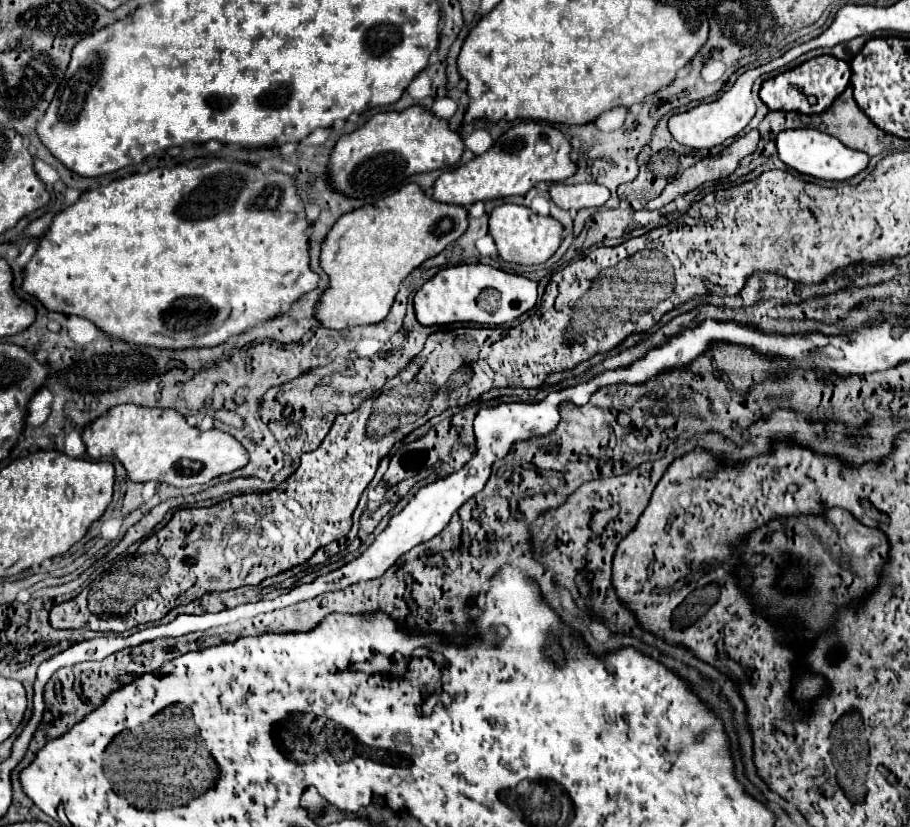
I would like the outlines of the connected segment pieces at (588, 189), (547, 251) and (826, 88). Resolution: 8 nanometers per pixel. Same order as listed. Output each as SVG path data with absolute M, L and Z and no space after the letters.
M555 183L549 187L551 199L565 211L579 211L583 207L601 207L609 199L609 189L597 183L565 185Z
M505 203L493 209L489 219L489 235L495 239L497 251L503 261L519 265L541 265L559 249L563 241L563 227L553 217L535 215L529 207Z
M821 55L801 63L791 71L785 71L773 79L767 79L761 85L759 97L771 111L797 111L805 115L823 113L847 89L849 77L851 77L851 67L845 61L831 55Z

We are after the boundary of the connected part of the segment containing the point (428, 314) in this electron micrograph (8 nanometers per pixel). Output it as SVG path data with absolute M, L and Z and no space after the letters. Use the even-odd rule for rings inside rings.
M455 265L441 269L415 293L415 315L423 325L479 323L505 325L533 309L537 303L537 283L489 265Z

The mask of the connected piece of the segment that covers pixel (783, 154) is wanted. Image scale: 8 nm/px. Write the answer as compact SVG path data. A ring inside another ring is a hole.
M787 129L787 131L781 131L777 135L775 143L777 143L779 159L787 167L791 167L791 169L795 169L803 175L817 177L817 179L845 181L845 179L851 179L853 175L857 175L859 171L863 171L869 163L869 155L865 155L861 151L855 151L855 149L849 149L839 139L835 139L827 133L815 131L815 129Z

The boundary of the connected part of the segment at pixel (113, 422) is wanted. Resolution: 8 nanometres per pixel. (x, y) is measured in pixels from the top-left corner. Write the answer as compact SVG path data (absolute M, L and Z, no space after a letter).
M117 405L107 415L93 421L81 437L91 459L117 457L127 469L129 479L135 483L157 481L173 487L203 485L219 475L233 473L249 463L247 449L233 435L219 429L199 431L197 427L189 427L187 419L179 411L169 407L149 409Z

